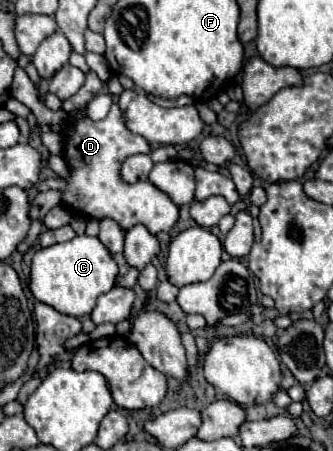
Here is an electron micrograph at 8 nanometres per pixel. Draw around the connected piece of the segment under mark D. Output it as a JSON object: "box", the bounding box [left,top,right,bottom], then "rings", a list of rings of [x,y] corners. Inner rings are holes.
{"box":[39,103,179,235],"rings":[[[113,103],[109,115],[103,121],[91,121],[89,117],[85,117],[65,127],[65,161],[69,167],[69,177],[45,179],[39,183],[39,191],[59,189],[63,193],[63,203],[69,207],[69,211],[75,213],[77,209],[77,213],[83,217],[111,217],[119,221],[123,229],[131,229],[133,225],[143,223],[153,235],[161,231],[171,231],[179,217],[179,207],[171,201],[171,197],[159,191],[151,181],[137,181],[133,185],[127,185],[119,177],[123,159],[139,153],[139,149],[151,147],[147,139],[131,133],[125,127],[119,105]]]}

